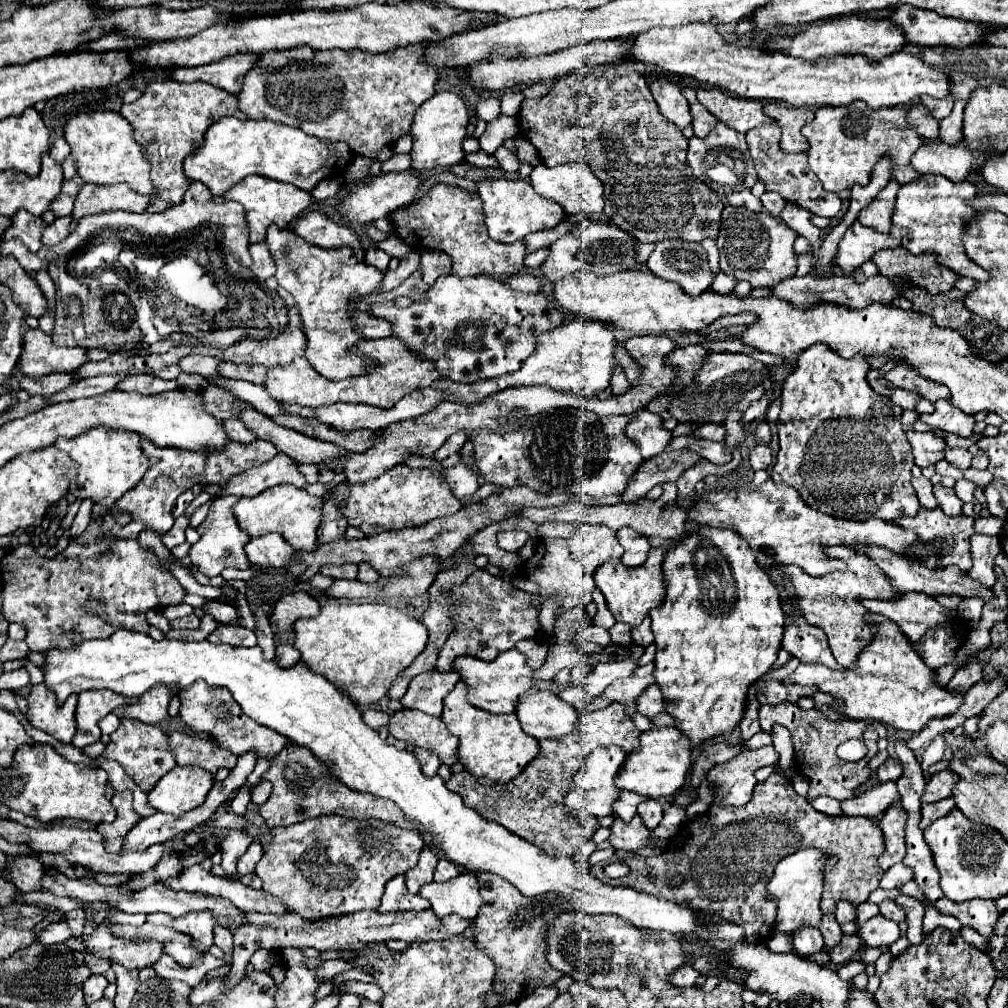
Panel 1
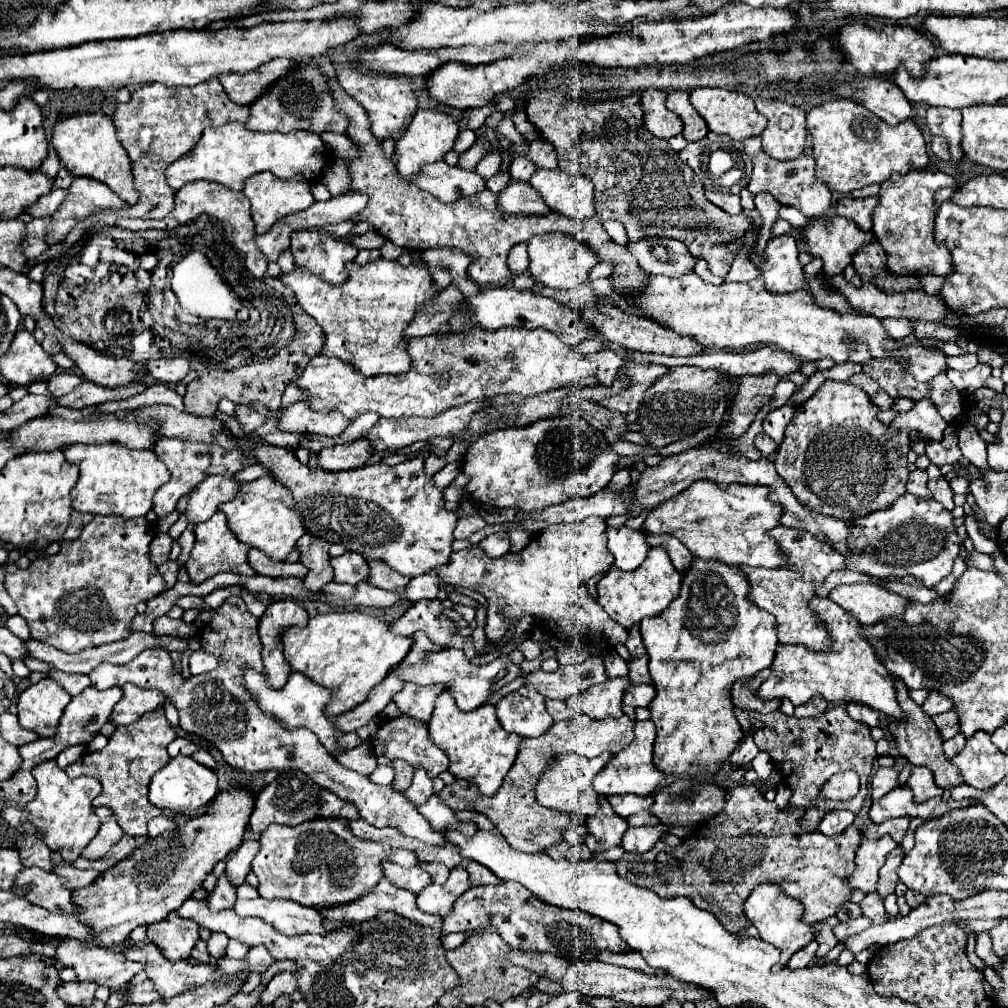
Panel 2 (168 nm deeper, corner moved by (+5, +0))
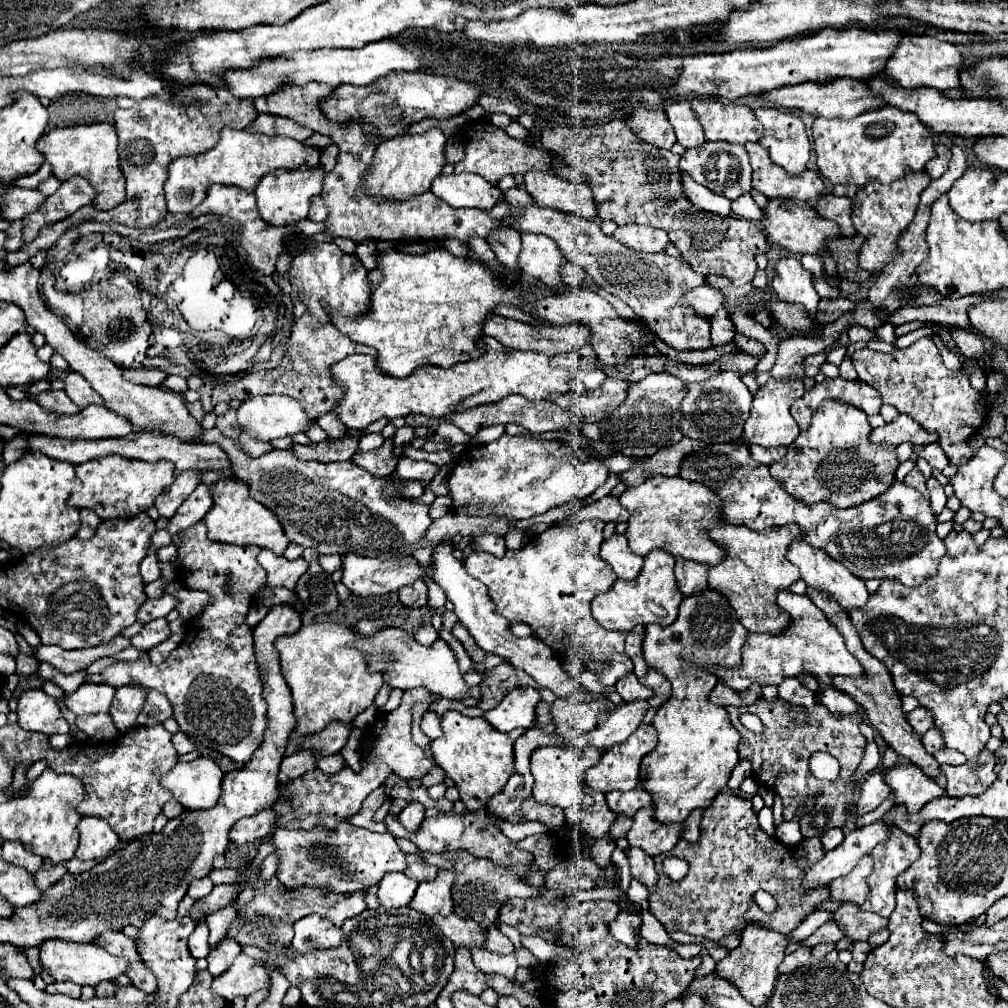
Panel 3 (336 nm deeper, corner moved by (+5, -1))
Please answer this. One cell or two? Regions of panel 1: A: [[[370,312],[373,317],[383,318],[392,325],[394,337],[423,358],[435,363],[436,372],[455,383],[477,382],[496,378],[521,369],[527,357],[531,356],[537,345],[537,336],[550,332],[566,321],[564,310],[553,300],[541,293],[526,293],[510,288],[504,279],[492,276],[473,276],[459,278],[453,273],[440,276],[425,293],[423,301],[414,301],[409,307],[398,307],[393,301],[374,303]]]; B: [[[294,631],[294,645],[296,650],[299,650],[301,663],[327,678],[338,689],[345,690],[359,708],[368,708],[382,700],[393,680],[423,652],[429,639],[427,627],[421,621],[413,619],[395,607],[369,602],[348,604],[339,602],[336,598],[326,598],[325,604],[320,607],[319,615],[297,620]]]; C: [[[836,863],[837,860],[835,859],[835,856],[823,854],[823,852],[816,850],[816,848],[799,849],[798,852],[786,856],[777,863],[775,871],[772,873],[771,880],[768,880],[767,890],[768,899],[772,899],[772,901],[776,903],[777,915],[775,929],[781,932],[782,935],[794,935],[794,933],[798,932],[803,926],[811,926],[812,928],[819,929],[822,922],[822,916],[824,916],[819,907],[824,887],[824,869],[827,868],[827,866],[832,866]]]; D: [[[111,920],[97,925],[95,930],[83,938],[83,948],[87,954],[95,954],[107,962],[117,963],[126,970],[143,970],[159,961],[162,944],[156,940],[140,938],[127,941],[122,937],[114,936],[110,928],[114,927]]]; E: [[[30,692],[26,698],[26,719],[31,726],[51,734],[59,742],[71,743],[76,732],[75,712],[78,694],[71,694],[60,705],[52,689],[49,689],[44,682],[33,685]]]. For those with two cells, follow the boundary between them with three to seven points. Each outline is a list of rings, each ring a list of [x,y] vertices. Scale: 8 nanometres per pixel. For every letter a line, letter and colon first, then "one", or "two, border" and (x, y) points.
A: one
B: one
C: one
D: one
E: one

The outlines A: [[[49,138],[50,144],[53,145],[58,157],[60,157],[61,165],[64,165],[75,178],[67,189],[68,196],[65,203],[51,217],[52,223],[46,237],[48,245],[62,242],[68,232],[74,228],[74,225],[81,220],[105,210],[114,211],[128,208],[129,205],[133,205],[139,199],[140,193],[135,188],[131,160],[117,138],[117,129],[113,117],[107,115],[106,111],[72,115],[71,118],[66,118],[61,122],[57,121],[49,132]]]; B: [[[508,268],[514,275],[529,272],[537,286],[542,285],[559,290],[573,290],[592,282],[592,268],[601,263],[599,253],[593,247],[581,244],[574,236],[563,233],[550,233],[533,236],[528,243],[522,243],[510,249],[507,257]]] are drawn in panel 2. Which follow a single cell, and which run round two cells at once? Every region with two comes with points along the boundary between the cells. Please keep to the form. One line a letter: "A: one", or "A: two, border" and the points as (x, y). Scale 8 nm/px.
A: two, border (75, 177), (83, 175), (105, 183), (128, 205)
B: two, border (527, 243), (528, 257), (528, 271)

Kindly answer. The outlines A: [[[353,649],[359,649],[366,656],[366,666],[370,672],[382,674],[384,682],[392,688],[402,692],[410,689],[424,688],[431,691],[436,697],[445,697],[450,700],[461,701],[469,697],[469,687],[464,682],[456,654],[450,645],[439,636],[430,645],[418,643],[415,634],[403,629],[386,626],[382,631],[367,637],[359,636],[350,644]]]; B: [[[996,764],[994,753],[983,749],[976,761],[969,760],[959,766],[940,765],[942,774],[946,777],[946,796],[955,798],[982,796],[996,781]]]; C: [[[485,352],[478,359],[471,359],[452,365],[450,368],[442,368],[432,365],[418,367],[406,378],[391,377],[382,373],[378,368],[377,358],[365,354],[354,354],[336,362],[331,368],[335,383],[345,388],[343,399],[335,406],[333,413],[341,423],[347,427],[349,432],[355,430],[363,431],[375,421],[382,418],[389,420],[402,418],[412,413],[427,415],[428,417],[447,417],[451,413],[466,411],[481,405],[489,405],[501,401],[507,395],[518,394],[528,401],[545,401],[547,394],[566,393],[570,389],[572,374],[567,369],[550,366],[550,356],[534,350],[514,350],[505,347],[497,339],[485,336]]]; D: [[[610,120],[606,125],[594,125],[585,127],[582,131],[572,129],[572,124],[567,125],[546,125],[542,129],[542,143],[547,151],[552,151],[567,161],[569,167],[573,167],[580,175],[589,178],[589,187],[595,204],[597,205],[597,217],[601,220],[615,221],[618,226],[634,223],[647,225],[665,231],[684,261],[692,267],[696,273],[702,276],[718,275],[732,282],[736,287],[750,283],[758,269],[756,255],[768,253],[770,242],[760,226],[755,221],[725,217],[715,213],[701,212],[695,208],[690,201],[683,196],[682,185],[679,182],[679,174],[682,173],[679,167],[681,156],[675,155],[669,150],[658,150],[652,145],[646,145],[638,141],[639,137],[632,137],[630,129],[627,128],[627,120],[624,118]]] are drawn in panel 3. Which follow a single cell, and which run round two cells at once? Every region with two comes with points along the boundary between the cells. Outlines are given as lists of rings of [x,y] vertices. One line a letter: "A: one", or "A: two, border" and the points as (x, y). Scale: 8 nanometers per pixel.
A: one
B: one
C: one
D: one

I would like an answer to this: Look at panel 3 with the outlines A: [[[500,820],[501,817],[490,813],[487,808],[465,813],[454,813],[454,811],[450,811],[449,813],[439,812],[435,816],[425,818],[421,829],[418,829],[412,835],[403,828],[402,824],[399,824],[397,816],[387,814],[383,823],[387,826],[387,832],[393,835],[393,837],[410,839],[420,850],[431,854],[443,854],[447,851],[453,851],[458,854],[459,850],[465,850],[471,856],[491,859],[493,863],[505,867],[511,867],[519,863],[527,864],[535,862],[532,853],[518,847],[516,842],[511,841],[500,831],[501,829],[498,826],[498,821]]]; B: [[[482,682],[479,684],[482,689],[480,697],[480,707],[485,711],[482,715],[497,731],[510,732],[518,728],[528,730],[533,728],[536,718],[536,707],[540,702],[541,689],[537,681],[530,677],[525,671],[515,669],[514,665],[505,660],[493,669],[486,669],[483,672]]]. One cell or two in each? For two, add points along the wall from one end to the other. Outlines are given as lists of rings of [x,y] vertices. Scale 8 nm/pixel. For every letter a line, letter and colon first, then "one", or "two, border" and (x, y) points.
A: one
B: two, border (538, 690), (532, 686), (516, 686), (498, 704), (485, 711)

